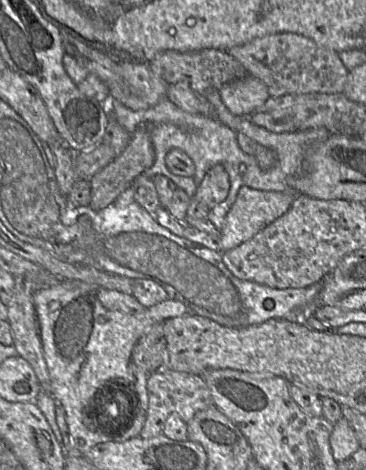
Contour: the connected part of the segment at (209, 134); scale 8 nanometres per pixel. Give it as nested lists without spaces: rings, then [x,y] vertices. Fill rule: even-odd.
[[[167,97],[158,104],[146,110],[131,110],[118,102],[112,102],[113,112],[111,117],[131,135],[142,125],[150,126],[151,141],[155,149],[155,161],[152,167],[146,169],[141,175],[153,179],[155,176],[164,175],[169,178],[170,171],[165,165],[166,154],[178,149],[188,155],[195,165],[193,179],[198,185],[205,174],[216,164],[222,164],[229,175],[230,189],[226,198],[217,204],[207,218],[221,233],[226,216],[236,200],[241,187],[249,187],[261,191],[283,192],[291,190],[292,179],[300,173],[304,161],[305,152],[313,145],[322,142],[329,136],[329,131],[324,127],[318,127],[291,133],[274,133],[256,124],[242,119],[239,130],[221,124],[216,118],[190,114],[179,109]],[[243,133],[260,145],[273,150],[277,160],[267,170],[261,169],[255,157],[241,150],[237,142],[237,134]]]

